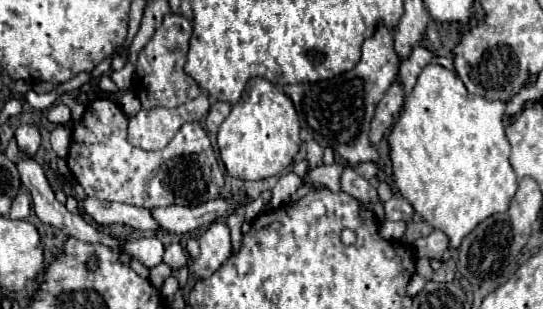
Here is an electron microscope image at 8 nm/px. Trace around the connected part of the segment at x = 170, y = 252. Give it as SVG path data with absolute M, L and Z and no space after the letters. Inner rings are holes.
M173 242L173 244L165 246L163 262L165 262L165 264L169 264L173 270L177 270L177 268L185 266L185 264L187 264L187 260L189 260L189 256L187 256L187 252L185 252L185 248L183 248L181 244Z

